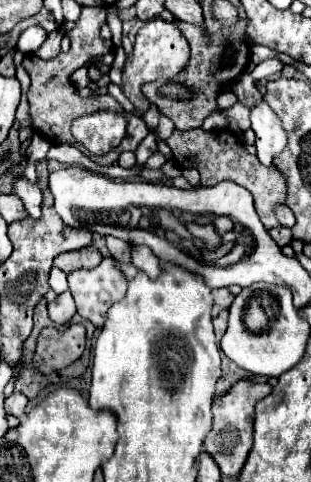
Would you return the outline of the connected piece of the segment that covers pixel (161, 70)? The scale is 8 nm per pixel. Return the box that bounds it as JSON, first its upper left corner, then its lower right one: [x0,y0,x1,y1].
[123,17,189,113]

